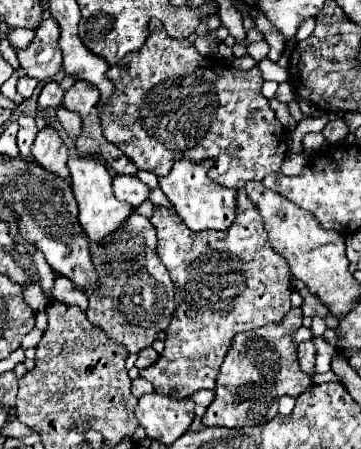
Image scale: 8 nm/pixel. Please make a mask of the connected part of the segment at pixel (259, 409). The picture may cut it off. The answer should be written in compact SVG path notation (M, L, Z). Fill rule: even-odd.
M291 309L285 319L283 325L265 325L261 329L255 331L247 331L247 333L239 333L233 339L233 345L219 369L217 375L217 389L215 389L215 401L209 405L207 413L203 415L203 425L205 427L249 427L249 425L261 425L267 423L269 419L273 419L279 411L279 399L283 395L301 395L305 389L311 387L311 375L303 373L299 369L297 363L297 345L293 343L293 333L301 327L301 319L303 319L303 311L301 309Z

